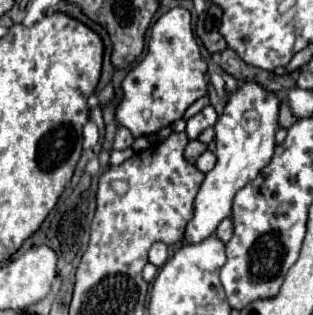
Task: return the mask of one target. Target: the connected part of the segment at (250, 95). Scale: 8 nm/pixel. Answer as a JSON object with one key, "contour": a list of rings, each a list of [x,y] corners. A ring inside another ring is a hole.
{"contour":[[[243,83],[235,93],[231,93],[223,115],[215,123],[215,155],[217,163],[207,173],[195,203],[193,203],[193,217],[187,223],[183,245],[201,243],[211,237],[217,225],[231,215],[233,197],[241,187],[251,183],[257,173],[271,161],[275,149],[275,131],[277,131],[277,111],[279,99],[275,93],[265,91],[257,83]]]}

